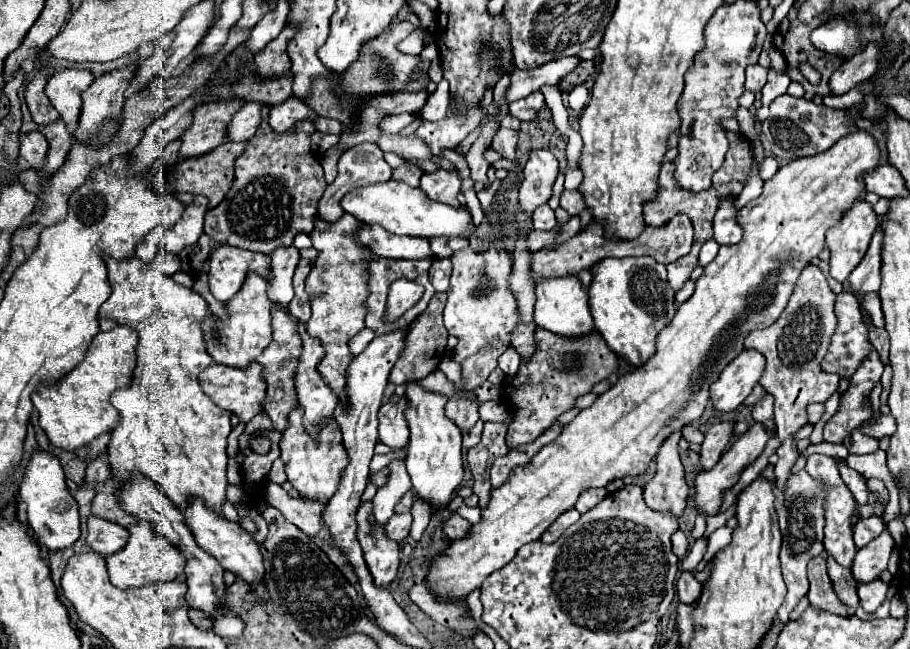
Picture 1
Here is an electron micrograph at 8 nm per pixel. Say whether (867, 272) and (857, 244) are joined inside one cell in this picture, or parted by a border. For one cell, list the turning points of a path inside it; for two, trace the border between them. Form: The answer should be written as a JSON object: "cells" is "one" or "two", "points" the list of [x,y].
{"cells":"two","points":[[847,280],[850,274],[853,273],[854,268],[860,264],[862,258],[866,255],[872,241],[872,236],[880,224]]}

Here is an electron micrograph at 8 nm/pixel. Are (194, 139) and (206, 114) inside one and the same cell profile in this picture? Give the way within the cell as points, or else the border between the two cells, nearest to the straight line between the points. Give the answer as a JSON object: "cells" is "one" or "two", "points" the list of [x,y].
{"cells":"one","points":[[200,128]]}

